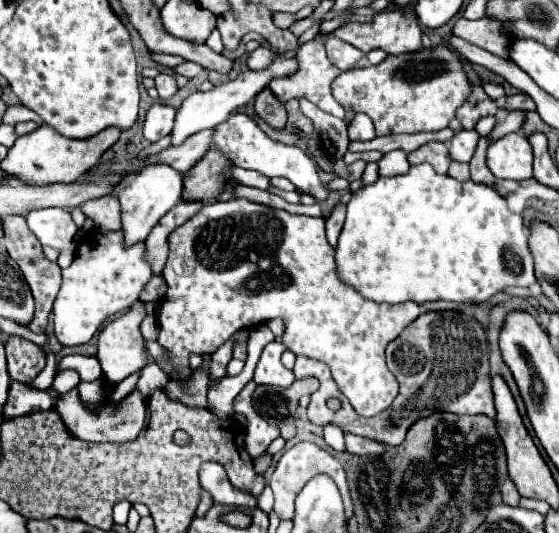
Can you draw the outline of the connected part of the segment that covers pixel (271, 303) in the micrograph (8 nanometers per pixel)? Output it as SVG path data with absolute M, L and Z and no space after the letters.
M247 199L217 201L171 231L167 243L169 257L163 269L167 293L157 313L157 321L161 319L159 343L171 351L171 363L163 369L167 375L187 379L191 375L189 353L215 353L235 331L281 319L285 323L283 345L295 355L305 355L329 365L333 379L359 415L379 415L393 403L397 397L397 379L385 365L385 347L417 319L421 307L411 301L399 305L373 303L363 299L353 287L341 283L335 273L335 251L327 243L323 217L293 215Z

